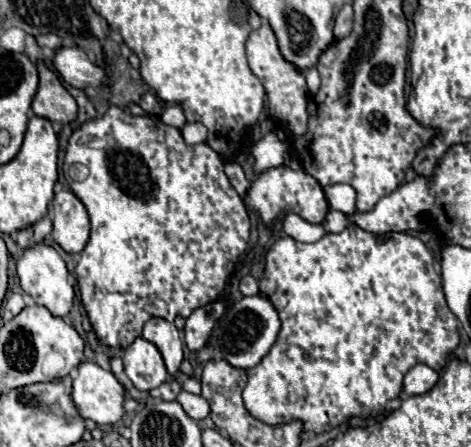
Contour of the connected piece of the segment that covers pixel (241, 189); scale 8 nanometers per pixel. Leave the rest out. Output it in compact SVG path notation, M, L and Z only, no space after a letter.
M226 161L226 175L228 175L230 185L236 189L236 193L246 195L248 187L250 187L250 181L246 179L242 167L238 163L234 163L234 161Z

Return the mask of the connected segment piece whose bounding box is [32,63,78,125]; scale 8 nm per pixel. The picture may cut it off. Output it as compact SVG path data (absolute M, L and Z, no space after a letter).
M38 63L40 71L40 87L32 101L32 111L38 117L44 117L48 121L58 121L60 125L68 125L70 121L76 121L78 117L78 105L74 97L64 89L58 75Z

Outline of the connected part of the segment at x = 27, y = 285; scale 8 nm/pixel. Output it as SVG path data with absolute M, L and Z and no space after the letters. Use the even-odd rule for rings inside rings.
M34 245L26 249L18 261L18 277L22 289L42 307L46 307L54 317L66 317L72 309L74 301L74 287L68 281L68 269L62 257L56 253L54 247L50 245Z

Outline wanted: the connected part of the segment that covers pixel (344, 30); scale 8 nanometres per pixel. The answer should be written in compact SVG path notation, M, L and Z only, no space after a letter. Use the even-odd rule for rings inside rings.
M344 5L334 21L334 37L342 39L344 35L348 35L350 29L352 29L352 7Z

